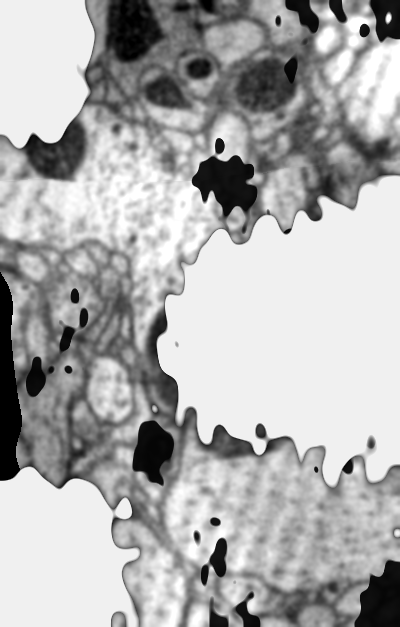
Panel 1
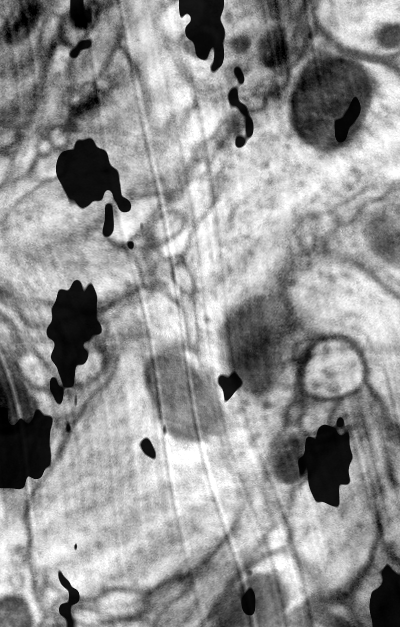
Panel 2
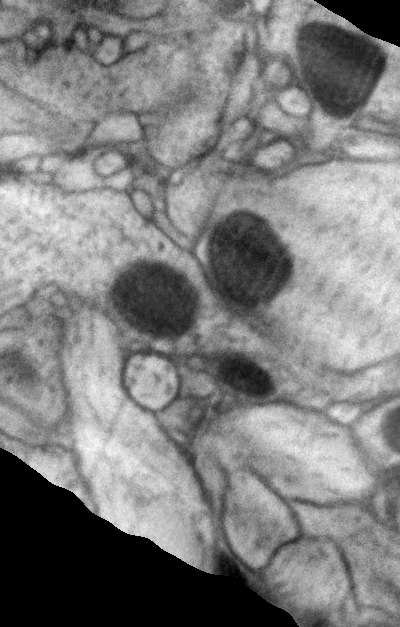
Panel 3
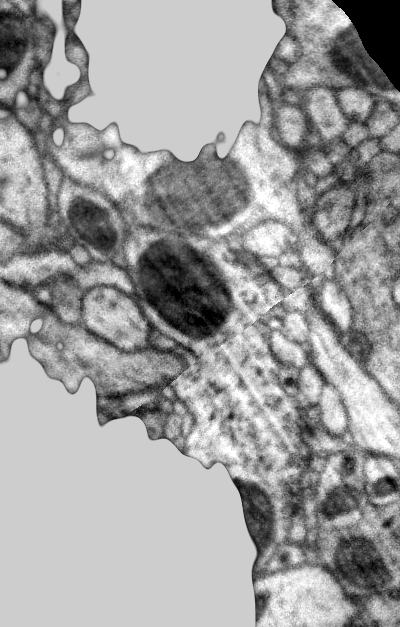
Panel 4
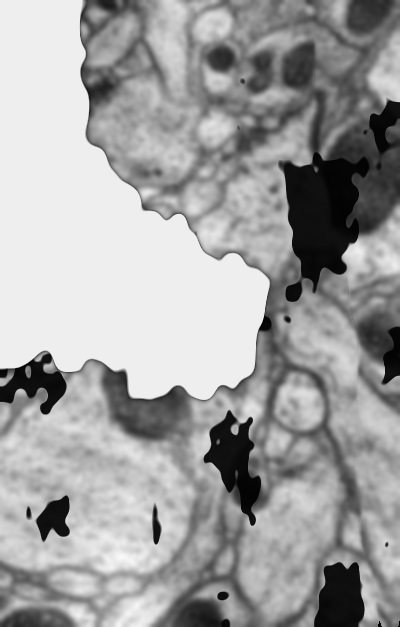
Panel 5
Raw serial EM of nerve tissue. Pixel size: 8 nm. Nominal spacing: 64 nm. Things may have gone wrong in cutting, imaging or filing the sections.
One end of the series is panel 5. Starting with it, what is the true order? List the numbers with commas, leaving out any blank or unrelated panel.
5, 2, 3, 4, 1

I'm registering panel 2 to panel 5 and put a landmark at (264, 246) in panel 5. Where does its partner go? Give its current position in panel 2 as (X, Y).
(262, 222)

